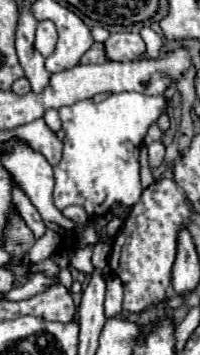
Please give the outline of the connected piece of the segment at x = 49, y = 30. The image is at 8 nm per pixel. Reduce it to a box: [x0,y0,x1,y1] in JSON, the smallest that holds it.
[35,21,57,57]

